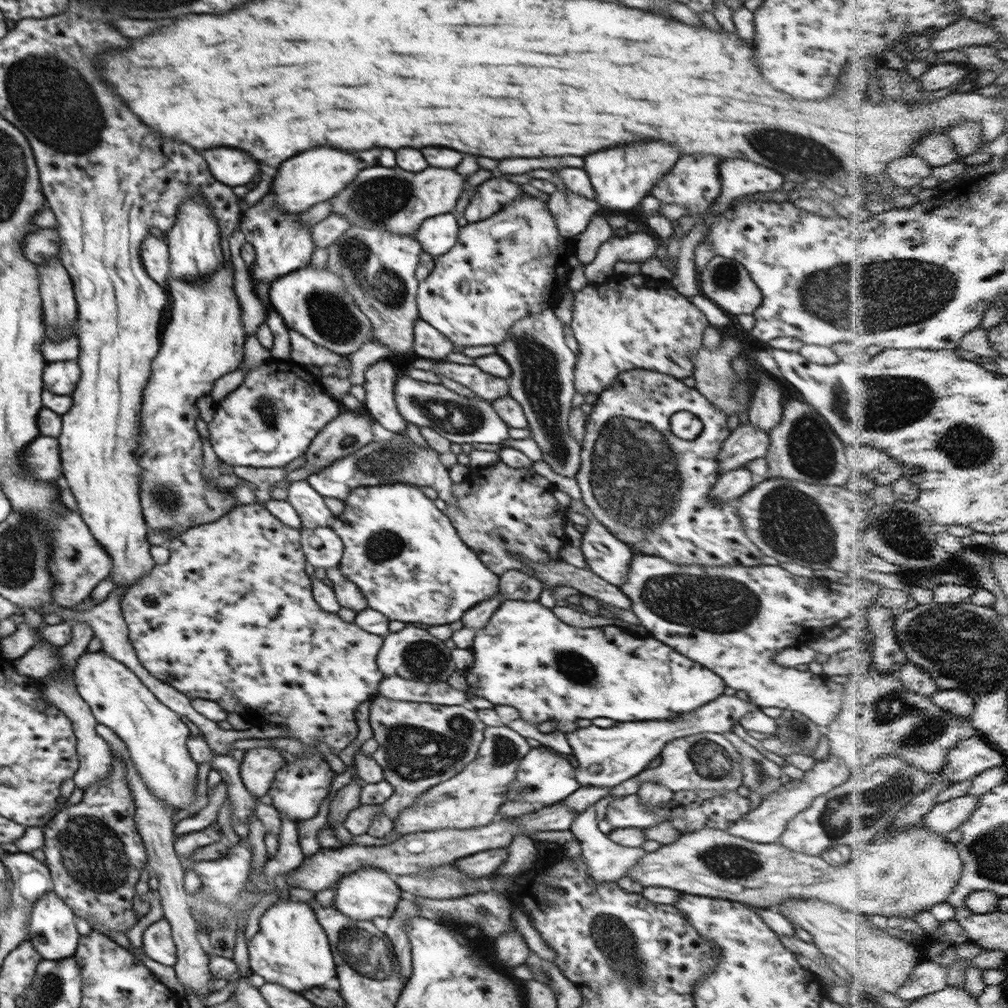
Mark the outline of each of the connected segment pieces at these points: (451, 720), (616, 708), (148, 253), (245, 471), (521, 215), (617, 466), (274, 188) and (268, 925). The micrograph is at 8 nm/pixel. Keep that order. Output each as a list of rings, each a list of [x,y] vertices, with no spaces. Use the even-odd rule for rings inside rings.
[[[376,695],[372,700],[369,723],[373,737],[379,743],[372,759],[382,768],[384,781],[394,787],[394,792],[381,805],[360,805],[348,813],[343,825],[353,836],[366,834],[379,812],[394,822],[405,808],[419,800],[423,792],[462,772],[476,759],[487,727],[478,718],[476,709],[469,706],[392,700],[382,695]]]
[[[506,599],[496,609],[494,615],[490,618],[486,627],[478,629],[474,642],[471,644],[471,651],[474,655],[474,664],[470,669],[464,671],[464,676],[468,682],[467,693],[469,696],[480,696],[486,698],[494,705],[513,706],[520,711],[520,719],[530,724],[540,724],[540,722],[556,722],[555,730],[564,732],[565,734],[572,730],[572,726],[578,718],[612,718],[618,722],[634,722],[646,720],[669,720],[669,718],[676,718],[689,714],[702,705],[708,704],[716,700],[724,692],[726,688],[725,682],[709,668],[704,668],[701,664],[688,660],[683,654],[677,653],[671,646],[660,642],[657,638],[652,636],[642,637],[633,634],[629,630],[625,630],[618,626],[603,626],[601,628],[574,628],[561,622],[552,612],[552,609],[542,606],[537,600],[510,600]]]
[[[148,235],[142,241],[140,258],[148,276],[166,291],[170,279],[170,257],[166,239]]]
[[[234,466],[233,473],[247,482],[254,483],[258,501],[266,505],[271,498],[271,492],[276,483],[284,479],[285,469],[282,468],[254,468],[254,466]]]
[[[529,195],[517,198],[514,202],[503,206],[490,218],[459,227],[456,244],[446,254],[436,256],[433,259],[435,262],[434,269],[430,272],[426,280],[419,282],[416,299],[419,318],[424,320],[424,322],[428,322],[428,324],[431,324],[434,328],[437,328],[444,336],[447,336],[451,340],[454,351],[456,352],[464,352],[466,347],[497,345],[506,338],[508,329],[513,326],[514,322],[525,316],[538,314],[544,309],[554,307],[557,302],[560,302],[562,295],[568,291],[567,281],[570,270],[572,270],[568,260],[570,260],[572,256],[575,256],[574,238],[564,238],[559,235],[558,229],[556,228],[556,221],[546,201],[538,200]]]
[[[632,369],[624,373],[620,373],[615,377],[615,381],[605,388],[599,395],[593,409],[586,417],[585,435],[583,443],[581,444],[581,465],[579,471],[575,474],[575,479],[578,482],[578,487],[582,491],[581,500],[588,507],[588,510],[593,514],[594,518],[598,520],[612,533],[620,542],[628,545],[630,548],[638,548],[642,555],[656,556],[664,558],[672,564],[680,564],[680,566],[762,566],[761,558],[762,551],[750,541],[744,531],[744,525],[738,517],[738,506],[740,500],[735,499],[730,502],[716,502],[714,498],[710,499],[710,490],[714,488],[714,483],[720,478],[718,466],[718,453],[722,448],[723,442],[730,436],[730,429],[728,429],[727,414],[716,408],[707,398],[704,398],[695,387],[688,387],[681,379],[674,378],[673,376],[662,374],[656,371],[649,371],[646,369]],[[688,411],[695,414],[703,424],[703,431],[694,440],[684,440],[678,438],[670,430],[670,417],[675,412]]]
[[[318,146],[318,148],[306,150],[286,162],[282,162],[282,166],[274,174],[269,193],[275,196],[273,198],[275,206],[280,212],[304,213],[311,206],[330,200],[342,189],[345,189],[346,184],[350,184],[354,180],[354,176],[362,170],[362,166],[366,166],[366,164],[360,162],[354,154],[348,154],[348,152],[342,152],[336,148],[328,148],[328,146]]]
[[[284,899],[272,905],[259,919],[259,930],[247,942],[249,962],[252,974],[262,976],[266,983],[280,984],[294,993],[304,993],[308,989],[327,987],[336,984],[336,963],[333,960],[332,949],[324,929],[318,924],[314,911],[306,902],[292,902]]]

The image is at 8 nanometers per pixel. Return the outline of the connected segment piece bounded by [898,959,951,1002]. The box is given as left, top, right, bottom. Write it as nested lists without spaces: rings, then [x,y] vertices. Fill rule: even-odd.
[[[924,960],[910,981],[902,987],[898,996],[904,1001],[917,999],[941,992],[949,986],[951,968],[936,961]]]

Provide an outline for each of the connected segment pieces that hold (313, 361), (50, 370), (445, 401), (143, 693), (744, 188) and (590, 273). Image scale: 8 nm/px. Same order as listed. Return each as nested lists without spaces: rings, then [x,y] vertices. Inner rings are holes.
[[[289,328],[291,342],[290,360],[301,365],[323,366],[349,366],[347,357],[336,354],[323,346],[314,344],[309,338],[302,336],[296,330]]]
[[[76,360],[50,363],[43,370],[43,388],[60,395],[71,395],[80,378]]]
[[[399,365],[399,373],[394,385],[394,400],[398,412],[408,423],[421,428],[428,427],[441,434],[451,443],[500,444],[509,438],[509,426],[496,414],[490,401],[477,395],[474,398],[460,396],[441,384],[414,380]]]
[[[102,650],[92,653],[85,651],[78,659],[73,675],[78,694],[88,703],[96,722],[111,728],[126,743],[130,759],[149,791],[175,810],[190,808],[196,800],[194,788],[198,778],[198,765],[192,760],[187,747],[190,728],[180,719],[180,715],[158,701],[127,666],[110,658]]]
[[[726,160],[719,166],[721,193],[709,210],[720,214],[729,210],[734,199],[758,192],[772,192],[782,186],[782,176],[766,166],[748,160]]]
[[[642,232],[629,233],[626,237],[609,238],[597,250],[594,260],[584,266],[584,276],[588,285],[605,283],[607,277],[614,274],[617,262],[645,262],[650,257],[656,257],[658,246],[653,234]]]

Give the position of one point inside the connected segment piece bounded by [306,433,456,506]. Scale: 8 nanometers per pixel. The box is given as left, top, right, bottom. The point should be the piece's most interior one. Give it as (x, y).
(399, 460)

